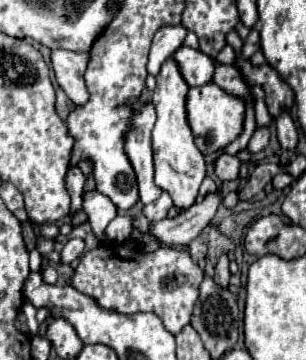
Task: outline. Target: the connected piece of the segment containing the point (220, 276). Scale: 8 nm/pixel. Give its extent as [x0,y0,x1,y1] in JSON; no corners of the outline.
[215,254,231,288]

